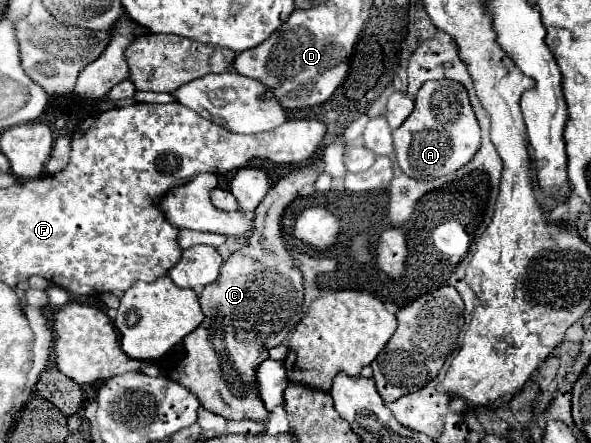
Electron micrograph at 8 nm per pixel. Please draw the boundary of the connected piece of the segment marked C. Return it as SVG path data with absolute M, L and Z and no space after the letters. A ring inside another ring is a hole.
M315 159L311 165L281 177L255 209L251 241L221 265L219 279L199 295L205 319L183 339L187 355L171 377L195 393L207 411L229 421L263 421L271 415L259 399L255 371L259 363L269 359L269 345L285 343L291 325L295 327L303 319L305 293L303 275L283 243L281 217L299 193L313 189L323 171L325 163Z

